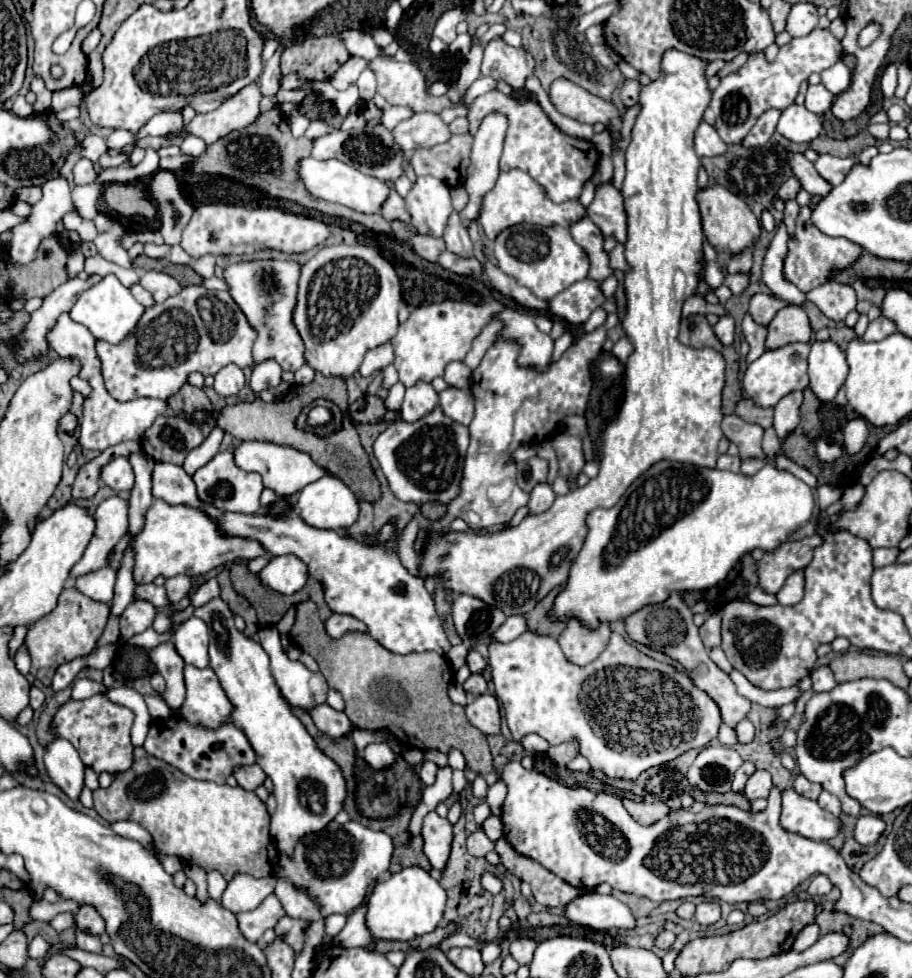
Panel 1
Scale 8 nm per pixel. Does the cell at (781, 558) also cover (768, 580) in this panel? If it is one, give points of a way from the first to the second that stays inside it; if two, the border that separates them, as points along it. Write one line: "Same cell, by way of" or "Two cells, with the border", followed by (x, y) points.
Same cell, by way of (771, 568)

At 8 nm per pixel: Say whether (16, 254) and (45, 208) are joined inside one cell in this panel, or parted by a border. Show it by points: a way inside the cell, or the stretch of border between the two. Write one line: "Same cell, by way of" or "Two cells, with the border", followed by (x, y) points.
Same cell, by way of (15, 249)

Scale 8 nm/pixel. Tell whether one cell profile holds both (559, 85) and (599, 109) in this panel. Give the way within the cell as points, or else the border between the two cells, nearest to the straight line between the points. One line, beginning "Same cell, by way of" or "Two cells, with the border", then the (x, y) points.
Same cell, by way of (591, 109)

